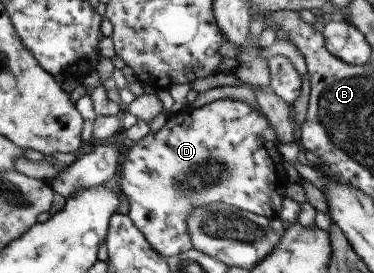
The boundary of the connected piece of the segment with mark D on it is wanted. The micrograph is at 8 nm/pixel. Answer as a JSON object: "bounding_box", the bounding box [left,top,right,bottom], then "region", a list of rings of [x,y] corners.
{"bounding_box":[118,99,289,257],"region":[[[221,99],[211,101],[204,104],[202,107],[193,109],[185,109],[179,111],[177,114],[170,114],[169,120],[166,124],[156,133],[145,135],[139,141],[129,144],[128,151],[125,156],[125,160],[121,166],[120,177],[118,179],[119,188],[122,193],[126,195],[129,202],[129,209],[127,216],[133,220],[148,237],[149,242],[156,248],[163,256],[170,257],[187,252],[193,249],[193,237],[189,233],[189,214],[195,210],[195,208],[207,208],[209,204],[213,202],[221,202],[225,204],[231,204],[237,206],[237,208],[243,208],[249,212],[266,216],[267,218],[275,218],[279,216],[283,210],[283,206],[287,196],[287,187],[289,185],[287,179],[287,172],[285,171],[285,158],[281,151],[279,151],[279,134],[275,130],[275,126],[269,122],[269,118],[263,115],[261,110],[257,110],[255,106],[243,102],[243,100],[228,100]]]}

